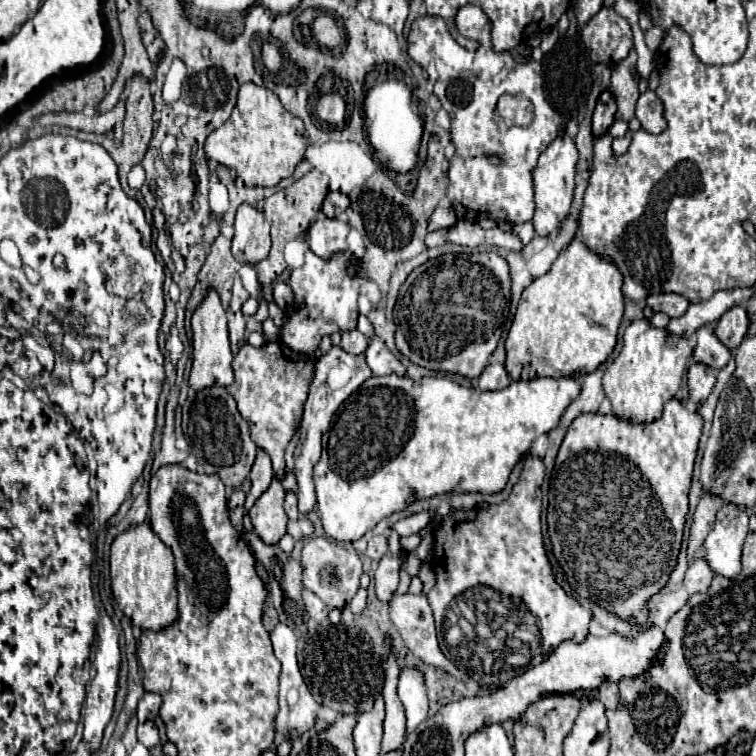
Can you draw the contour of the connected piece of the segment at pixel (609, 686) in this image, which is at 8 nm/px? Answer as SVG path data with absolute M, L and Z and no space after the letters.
M602 682L602 686L598 686L598 700L614 710L618 704L620 704L620 696L618 696L618 684L614 682Z

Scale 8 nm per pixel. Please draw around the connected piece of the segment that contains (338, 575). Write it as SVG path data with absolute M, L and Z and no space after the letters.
M316 536L304 542L302 568L304 568L304 588L312 590L330 610L346 608L352 596L360 588L360 576L362 576L360 556L354 550L346 550L340 544L330 542L330 538Z

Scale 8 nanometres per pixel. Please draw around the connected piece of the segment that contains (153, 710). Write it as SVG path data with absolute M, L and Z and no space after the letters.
M146 692L142 696L142 700L138 702L138 722L146 722L146 720L154 720L160 712L160 706L162 706L162 698L160 694L154 694L154 692Z

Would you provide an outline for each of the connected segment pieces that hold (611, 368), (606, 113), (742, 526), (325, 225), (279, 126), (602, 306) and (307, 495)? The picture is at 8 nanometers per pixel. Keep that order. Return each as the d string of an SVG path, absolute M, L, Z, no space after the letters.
M646 318L632 322L624 332L624 346L618 358L608 364L604 374L604 392L620 420L650 424L662 416L662 406L678 392L692 348L686 338L670 336L664 328L652 328Z
M602 92L602 96L596 102L594 118L592 118L592 134L594 134L594 138L600 138L602 134L608 132L608 128L614 122L614 114L616 114L614 96L610 92Z
M722 506L706 538L706 560L716 574L736 578L742 546L748 536L748 512L742 506Z
M322 212L308 230L310 250L320 258L330 258L338 250L348 250L346 236L350 226L338 218L326 218Z
M246 82L238 90L238 102L232 116L206 138L204 148L210 160L236 168L246 186L276 186L282 178L290 178L302 162L308 148L308 136L304 132L304 122L284 110L272 90Z
M572 240L552 268L532 280L522 292L514 322L506 336L506 370L512 380L538 376L578 378L594 372L608 360L616 346L618 326L624 314L622 274L606 258Z
M334 346L328 354L324 354L318 362L316 362L316 370L314 370L314 378L310 382L310 390L308 390L308 400L304 404L304 416L302 416L302 428L300 428L300 442L296 446L296 466L294 466L294 474L298 478L298 510L300 514L308 514L314 510L316 506L316 494L314 494L314 482L312 482L312 468L320 458L320 438L322 434L328 430L330 420L334 416L334 412L338 410L338 406L358 388L362 386L364 380L368 380L372 376L370 368L366 366L364 354L354 356L344 352L342 348Z

